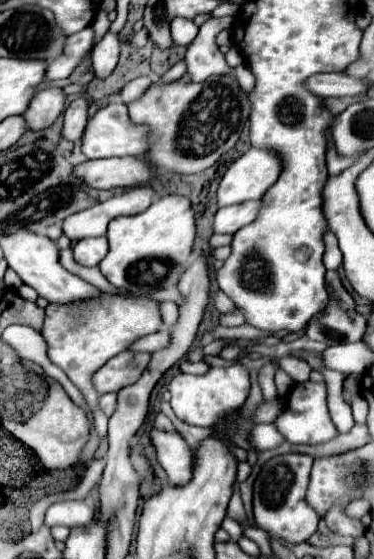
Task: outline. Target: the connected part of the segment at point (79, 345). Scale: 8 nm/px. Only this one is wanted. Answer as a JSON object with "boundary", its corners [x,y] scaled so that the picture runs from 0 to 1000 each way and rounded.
{"boundary":[[[270,526],[265,533],[195,540],[195,547],[147,547],[131,544],[120,551],[120,580],[115,580],[115,605],[126,612],[126,637],[131,644],[158,655],[184,680],[222,701],[233,719],[254,741],[254,766],[270,784],[286,780],[289,748],[259,730],[265,705],[243,687],[243,673],[307,633],[340,626],[350,612],[372,601],[420,594],[430,583],[430,562],[420,540],[382,533],[382,530],[334,530],[334,526]]]}

